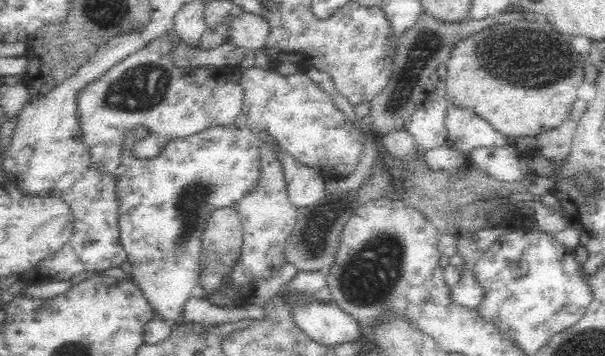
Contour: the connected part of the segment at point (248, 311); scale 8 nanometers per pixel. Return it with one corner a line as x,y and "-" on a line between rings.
190,297
184,307
185,322
201,322
203,324
219,324
238,321
242,318
261,318
263,310
255,304
245,303
237,307
228,308
218,306
207,297

